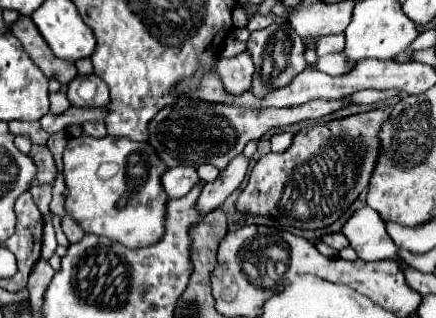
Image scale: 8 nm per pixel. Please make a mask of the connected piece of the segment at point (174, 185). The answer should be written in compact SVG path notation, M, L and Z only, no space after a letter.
M174 167L168 169L162 177L162 185L170 199L180 199L190 193L190 189L200 181L194 167Z

